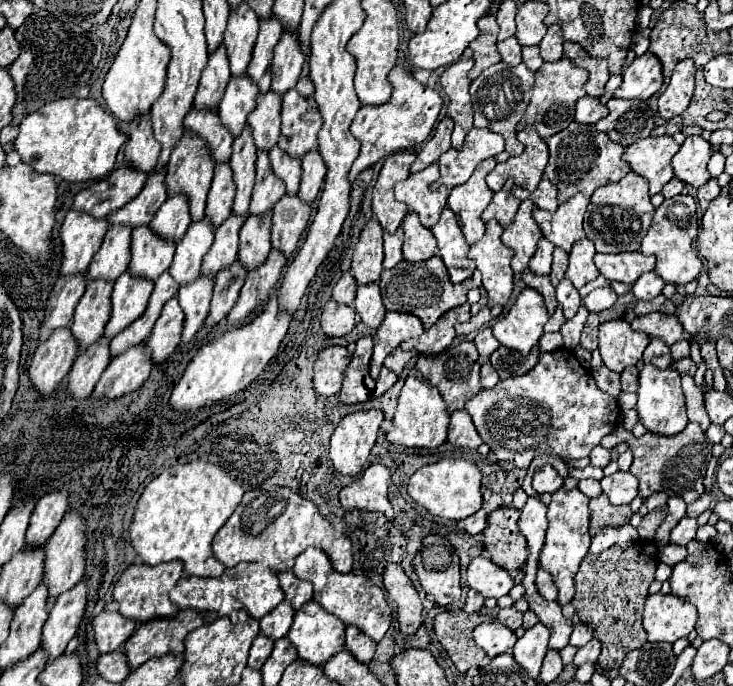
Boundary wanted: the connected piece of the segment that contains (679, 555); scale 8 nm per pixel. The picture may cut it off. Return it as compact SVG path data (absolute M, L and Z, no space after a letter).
M664 545L660 551L660 561L674 567L682 559L686 559L686 555L688 555L686 547L682 547L682 545Z

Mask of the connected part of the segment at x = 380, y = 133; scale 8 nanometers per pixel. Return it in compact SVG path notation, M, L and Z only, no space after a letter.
M394 67L388 75L388 81L392 85L392 97L388 103L384 105L362 105L360 111L356 113L356 119L350 125L352 135L362 143L360 147L360 155L354 161L352 169L350 169L350 183L356 181L356 177L372 167L374 163L378 163L382 157L388 157L400 149L408 149L414 147L422 141L428 139L428 135L432 133L432 127L438 119L440 107L442 107L442 97L432 91L426 85L420 85L410 71L402 69L402 67Z

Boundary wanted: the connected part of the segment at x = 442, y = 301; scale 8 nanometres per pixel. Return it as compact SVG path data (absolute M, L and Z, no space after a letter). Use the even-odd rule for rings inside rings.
M430 257L430 259L420 261L420 263L400 261L394 269L388 269L388 271L384 269L382 279L380 279L382 301L384 301L386 311L412 313L422 321L424 329L430 329L452 307L464 305L466 303L466 293L472 287L480 287L478 271L470 279L466 279L462 283L452 283L440 257Z

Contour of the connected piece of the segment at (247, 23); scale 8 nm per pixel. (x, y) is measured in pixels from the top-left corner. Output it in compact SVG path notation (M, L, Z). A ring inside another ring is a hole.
M242 3L242 7L238 7L238 11L230 13L228 17L224 47L230 59L230 71L234 77L246 75L246 69L252 59L254 43L258 37L258 23L260 23L258 17L254 15L254 11L246 7L246 3Z

